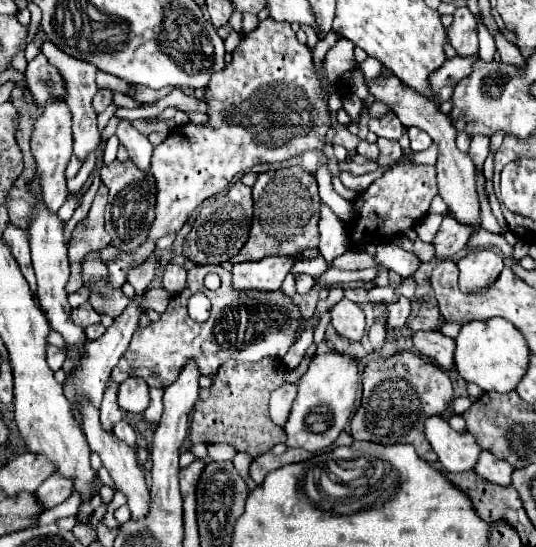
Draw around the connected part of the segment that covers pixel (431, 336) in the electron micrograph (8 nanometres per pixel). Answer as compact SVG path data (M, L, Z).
M419 331L419 333L413 333L413 345L421 355L437 361L439 367L453 371L455 341L451 337L445 337L439 331Z

